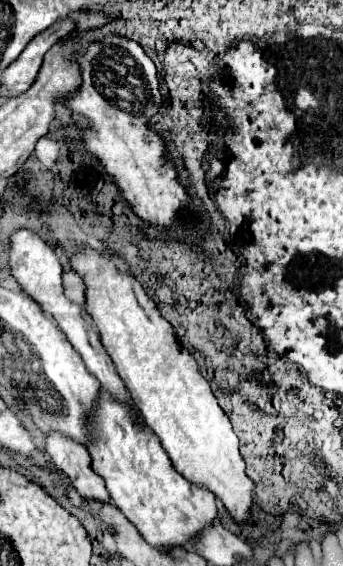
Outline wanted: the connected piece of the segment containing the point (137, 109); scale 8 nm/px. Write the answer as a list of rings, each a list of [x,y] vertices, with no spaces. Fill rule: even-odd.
[[[110,36],[104,38],[102,42],[92,42],[86,46],[86,54],[80,56],[80,66],[82,66],[82,88],[74,94],[66,96],[66,106],[72,110],[72,120],[82,132],[82,140],[86,142],[86,150],[100,158],[102,166],[108,170],[108,174],[116,180],[122,198],[128,200],[134,208],[134,212],[150,222],[158,224],[162,228],[172,228],[176,226],[176,212],[184,202],[190,202],[190,196],[186,194],[186,188],[178,184],[176,170],[172,160],[168,158],[168,152],[164,148],[162,138],[152,130],[150,120],[158,114],[162,106],[162,96],[160,96],[160,82],[156,78],[156,66],[154,62],[146,56],[146,52],[128,38],[120,36]]]

